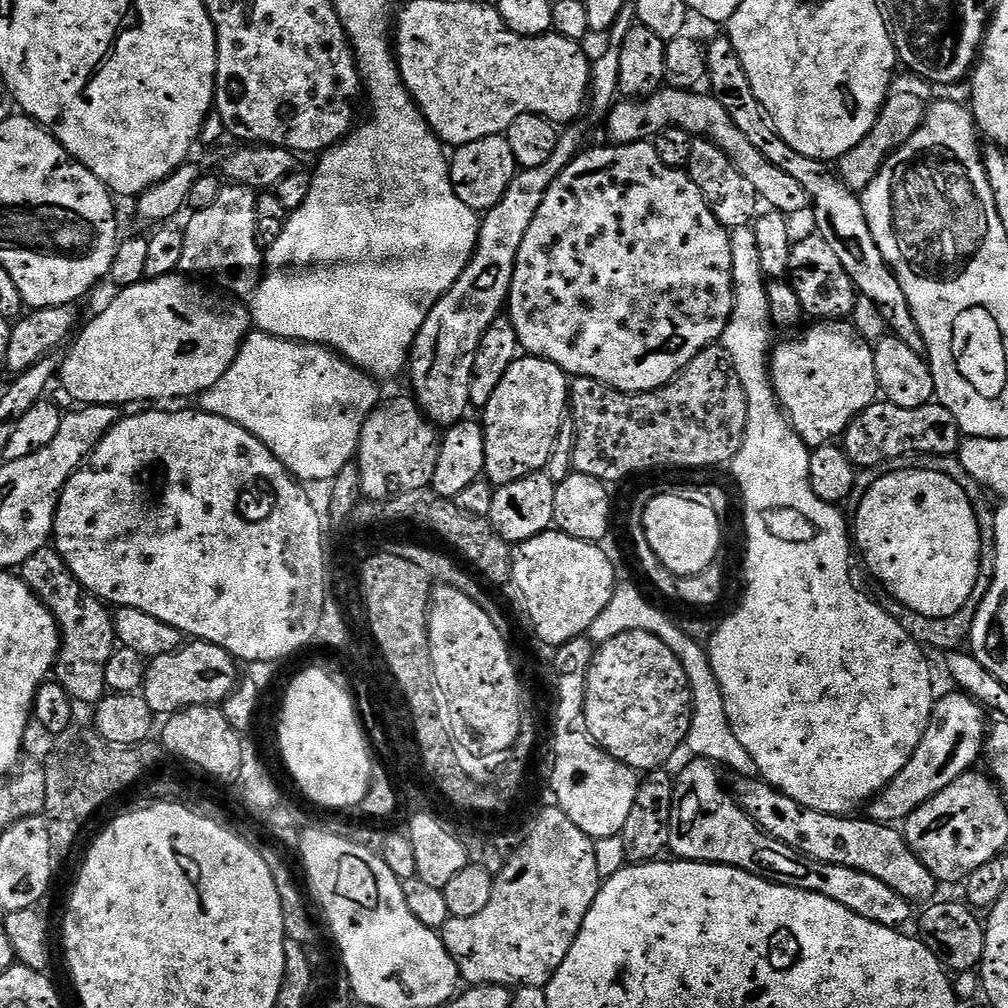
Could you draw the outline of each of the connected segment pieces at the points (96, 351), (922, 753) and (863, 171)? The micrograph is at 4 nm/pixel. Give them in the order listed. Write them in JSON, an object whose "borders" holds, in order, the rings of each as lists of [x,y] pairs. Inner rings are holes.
{"borders":[[[[173,274],[163,276],[157,280],[145,279],[139,284],[119,289],[116,292],[117,296],[88,325],[86,325],[87,323],[83,325],[83,328],[85,327],[84,337],[80,341],[77,339],[67,349],[67,352],[69,351],[68,357],[65,358],[64,364],[62,360],[58,368],[58,384],[64,387],[65,394],[70,399],[77,400],[75,403],[80,406],[91,406],[93,404],[121,406],[120,404],[140,404],[143,400],[176,400],[179,396],[192,396],[192,398],[196,398],[199,397],[200,393],[210,390],[210,386],[214,386],[214,382],[218,382],[218,378],[222,378],[222,374],[226,374],[226,370],[230,370],[230,362],[234,362],[242,342],[248,337],[250,331],[250,312],[243,303],[230,302],[232,304],[227,304],[226,301],[219,300],[218,297],[211,296],[208,292],[203,292],[196,284],[199,283],[187,275]]],[[[952,690],[949,696],[935,701],[932,716],[928,720],[928,728],[924,737],[918,742],[910,762],[902,766],[902,770],[890,781],[888,787],[876,793],[866,808],[867,819],[878,824],[895,825],[907,820],[910,813],[918,810],[934,794],[946,790],[950,782],[954,782],[973,767],[976,759],[981,759],[985,751],[986,725],[984,726],[984,705],[976,703],[973,697]]],[[[911,74],[897,75],[889,85],[887,98],[877,116],[875,126],[868,132],[854,150],[850,150],[838,161],[838,175],[853,192],[863,193],[865,188],[880,172],[885,161],[897,149],[906,143],[917,132],[918,126],[927,116],[928,101],[932,91],[931,85],[919,76]]]]}

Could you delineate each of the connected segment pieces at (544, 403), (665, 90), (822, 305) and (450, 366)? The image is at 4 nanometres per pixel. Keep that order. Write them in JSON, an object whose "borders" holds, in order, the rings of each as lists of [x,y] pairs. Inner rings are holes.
{"borders":[[[[524,354],[514,361],[482,410],[486,442],[484,476],[488,483],[493,486],[509,484],[526,478],[531,472],[545,471],[569,408],[568,373],[540,356]]],[[[661,87],[659,92],[653,96],[643,98],[621,99],[611,112],[607,113],[608,136],[613,145],[617,144],[642,144],[657,137],[660,132],[667,128],[681,128],[693,138],[703,138],[711,140],[713,144],[726,153],[730,162],[754,186],[757,197],[764,200],[769,209],[783,213],[785,217],[792,218],[795,212],[800,212],[809,207],[810,198],[786,170],[778,170],[774,162],[766,162],[762,158],[762,153],[756,149],[747,139],[738,126],[734,126],[734,121],[730,119],[730,114],[726,114],[722,102],[718,102],[712,95],[705,94],[700,90],[685,90],[682,88]]],[[[809,234],[805,240],[798,239],[792,245],[787,279],[794,294],[798,294],[798,302],[802,302],[805,317],[815,318],[820,322],[844,322],[849,319],[858,299],[854,282],[850,282],[850,274],[842,270],[842,262],[830,250],[830,245],[821,236]]],[[[568,126],[559,133],[553,154],[542,165],[517,171],[510,186],[506,186],[506,194],[502,194],[497,204],[483,213],[480,236],[476,239],[476,253],[473,254],[472,261],[468,263],[466,270],[462,270],[458,282],[454,282],[454,286],[450,286],[450,290],[437,302],[434,310],[430,310],[426,322],[422,322],[422,330],[418,330],[418,338],[414,342],[410,357],[411,395],[419,405],[421,413],[441,429],[447,430],[469,415],[472,408],[470,374],[474,374],[474,354],[478,354],[482,334],[486,334],[488,327],[505,311],[522,238],[526,238],[526,230],[530,230],[530,222],[534,222],[534,214],[538,214],[538,206],[542,206],[546,190],[550,190],[554,178],[558,178],[558,174],[562,174],[562,170],[566,170],[570,161],[576,159],[585,147],[584,132],[576,127],[580,126]]]]}

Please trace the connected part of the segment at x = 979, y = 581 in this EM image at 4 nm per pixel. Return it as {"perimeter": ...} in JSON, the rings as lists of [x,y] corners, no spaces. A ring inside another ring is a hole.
{"perimeter":[[[922,454],[921,456],[899,456],[893,460],[887,460],[885,464],[876,464],[872,468],[859,469],[856,473],[856,481],[854,482],[851,499],[859,502],[872,489],[874,482],[878,482],[878,478],[882,478],[891,472],[937,472],[938,474],[946,474],[946,478],[950,478],[954,482],[958,482],[958,486],[962,486],[962,494],[966,494],[966,498],[974,510],[974,518],[978,522],[980,569],[978,570],[978,578],[976,579],[976,592],[980,594],[988,592],[994,582],[994,570],[996,569],[996,559],[998,558],[998,538],[996,537],[997,505],[994,503],[993,497],[990,495],[988,489],[982,487],[978,482],[978,478],[973,478],[966,471],[966,466],[962,466],[962,462],[956,456]]]}

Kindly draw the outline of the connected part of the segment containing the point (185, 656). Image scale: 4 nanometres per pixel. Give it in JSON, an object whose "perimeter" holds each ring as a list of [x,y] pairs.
{"perimeter":[[[188,642],[179,650],[155,657],[149,663],[142,695],[153,714],[168,718],[184,708],[220,706],[238,687],[237,661],[225,648],[203,642]]]}

